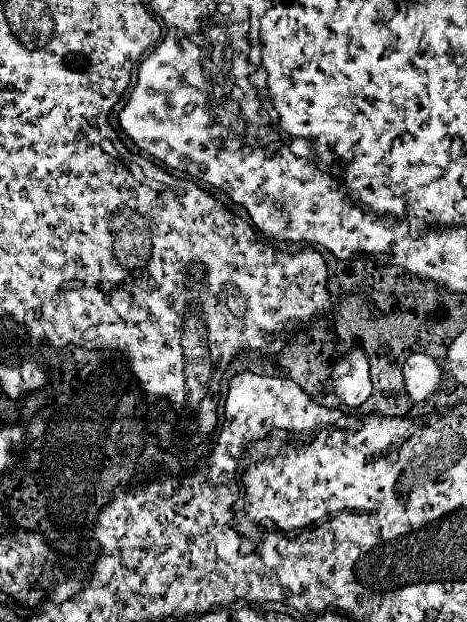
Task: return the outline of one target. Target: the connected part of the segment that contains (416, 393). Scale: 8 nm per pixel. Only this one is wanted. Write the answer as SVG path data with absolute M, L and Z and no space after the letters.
M411 353L403 365L403 377L405 377L405 389L411 395L413 401L425 401L439 381L439 369L435 369L435 361L425 353Z

